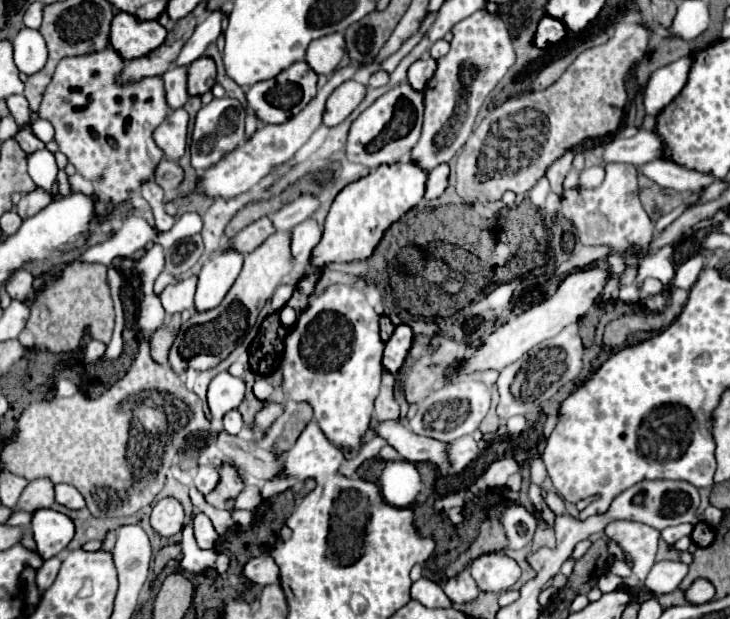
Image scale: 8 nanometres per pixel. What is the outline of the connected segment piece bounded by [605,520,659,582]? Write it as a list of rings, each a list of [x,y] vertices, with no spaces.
[[[625,520],[611,522],[605,528],[605,534],[615,540],[633,560],[633,574],[643,582],[655,564],[655,552],[659,542],[659,532],[649,526],[629,524]]]

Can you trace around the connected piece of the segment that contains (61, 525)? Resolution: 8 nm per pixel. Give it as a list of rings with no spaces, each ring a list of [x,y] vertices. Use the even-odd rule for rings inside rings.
[[[41,508],[33,512],[31,530],[37,542],[37,554],[43,560],[61,554],[75,534],[73,522],[65,514],[51,508]]]

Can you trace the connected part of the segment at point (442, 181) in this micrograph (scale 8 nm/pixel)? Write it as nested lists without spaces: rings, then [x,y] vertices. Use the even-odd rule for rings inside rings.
[[[441,164],[441,166],[433,168],[433,170],[427,174],[425,198],[427,198],[427,200],[439,198],[439,196],[445,192],[445,188],[447,188],[447,178],[449,178],[449,166],[447,166],[447,164]]]

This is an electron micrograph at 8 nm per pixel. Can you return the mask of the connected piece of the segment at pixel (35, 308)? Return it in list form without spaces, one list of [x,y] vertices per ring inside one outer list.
[[[71,262],[61,270],[59,276],[51,276],[47,272],[39,274],[33,278],[33,292],[37,294],[37,298],[31,304],[27,324],[19,334],[19,342],[23,342],[25,348],[73,352],[79,348],[85,332],[89,332],[91,338],[109,344],[115,322],[115,310],[105,264]]]

